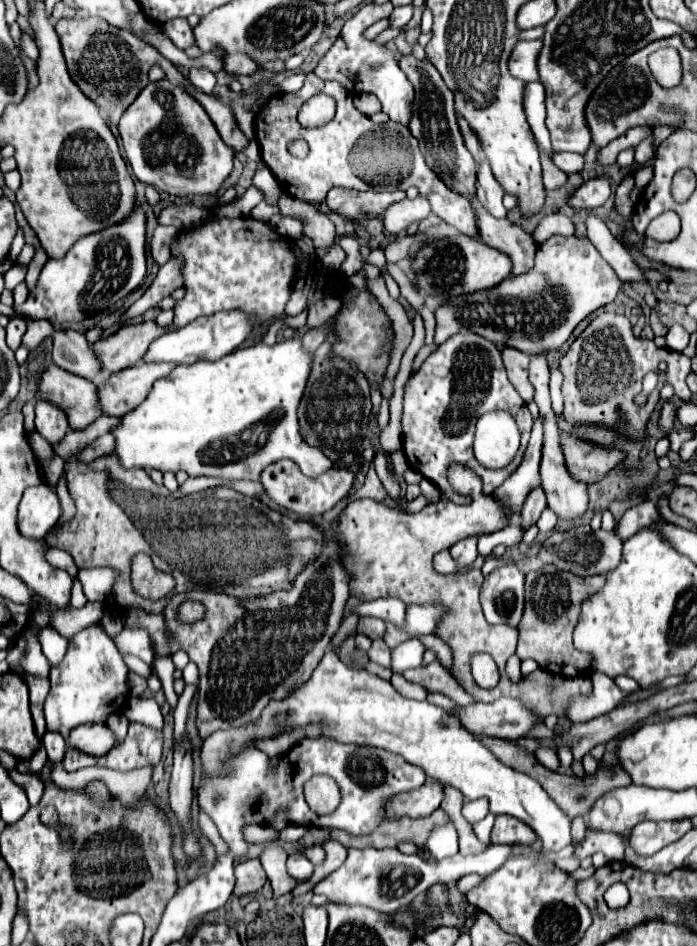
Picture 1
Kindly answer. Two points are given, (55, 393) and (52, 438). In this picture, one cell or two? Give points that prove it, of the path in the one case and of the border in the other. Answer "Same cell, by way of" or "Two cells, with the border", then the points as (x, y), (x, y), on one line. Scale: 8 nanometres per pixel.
Two cells, with the border (36, 399), (50, 402), (57, 406), (57, 408), (60, 408), (60, 411), (63, 411), (65, 416), (67, 416), (70, 429)

